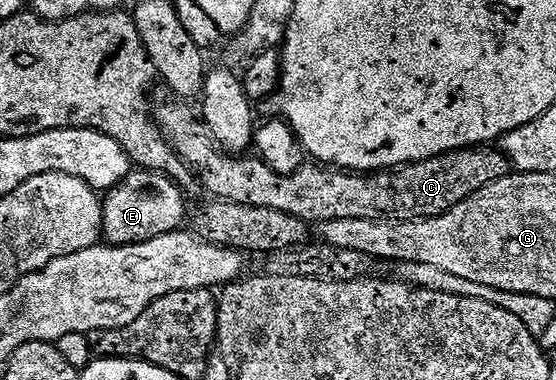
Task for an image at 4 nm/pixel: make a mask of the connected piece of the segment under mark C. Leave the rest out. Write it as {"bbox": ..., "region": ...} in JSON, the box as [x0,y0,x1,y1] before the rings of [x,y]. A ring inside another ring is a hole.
{"bbox":[152,100,511,223],"region":[[[172,100],[163,102],[158,109],[156,106],[152,110],[153,119],[167,143],[199,178],[203,189],[205,185],[206,191],[213,193],[209,195],[233,205],[283,211],[306,223],[335,219],[399,222],[438,217],[511,172],[509,159],[500,148],[474,147],[375,173],[351,173],[320,163],[306,163],[291,175],[279,175],[256,155],[230,155],[222,151],[205,128],[202,118],[185,106],[188,104]]]}

